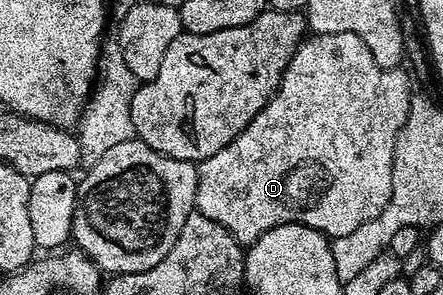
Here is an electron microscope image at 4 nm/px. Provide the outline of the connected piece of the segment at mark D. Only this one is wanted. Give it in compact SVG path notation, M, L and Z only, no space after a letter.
M330 32L329 34L312 34L305 37L300 47L294 52L274 96L262 108L262 112L258 112L258 116L254 116L254 120L250 120L250 124L246 124L244 131L229 146L222 148L222 152L218 152L205 162L199 163L196 172L198 176L196 210L210 216L210 220L222 224L241 244L256 242L258 236L262 236L262 232L266 232L278 224L290 224L291 222L306 224L310 228L328 235L329 239L333 240L347 236L366 221L373 220L386 208L387 201L390 200L395 141L398 140L398 136L406 124L414 97L412 86L402 71L403 69L400 68L387 70L380 66L378 60L374 60L370 48L366 48L362 36L358 36L354 32Z

